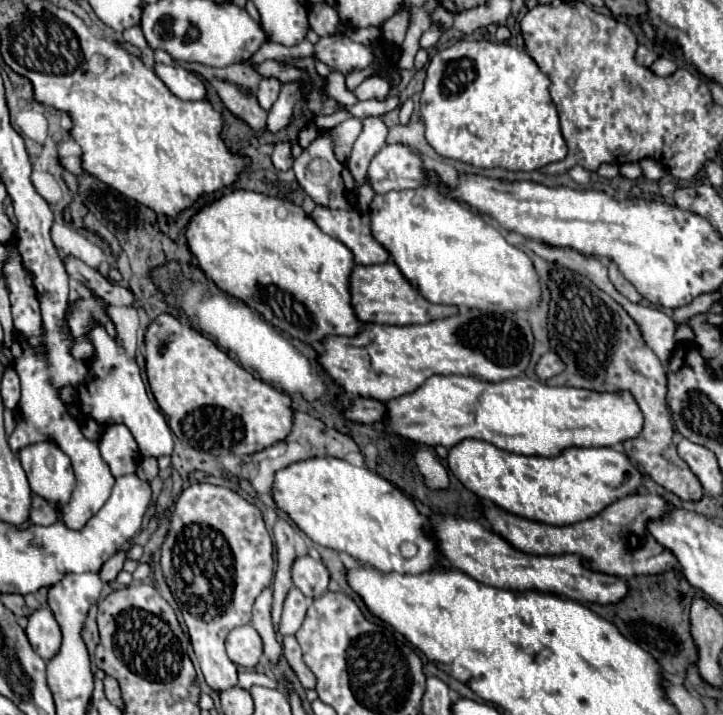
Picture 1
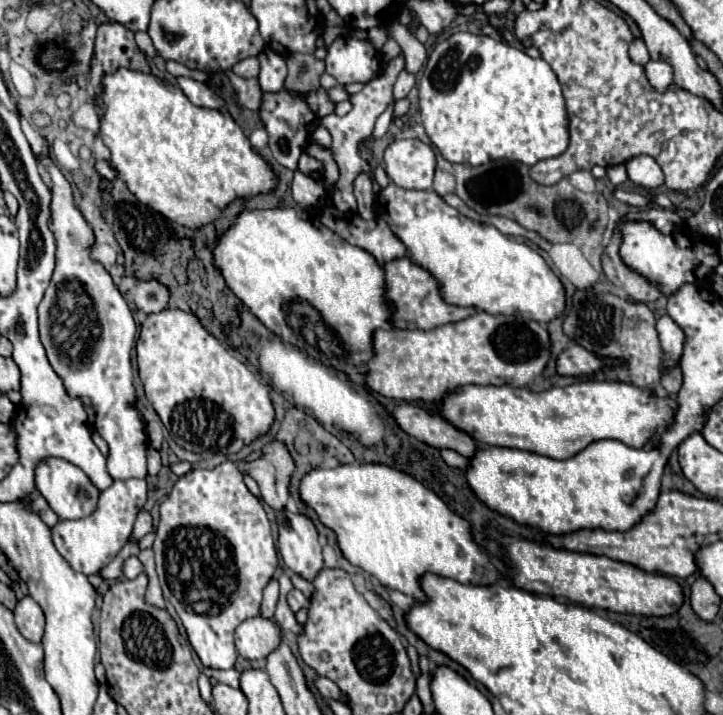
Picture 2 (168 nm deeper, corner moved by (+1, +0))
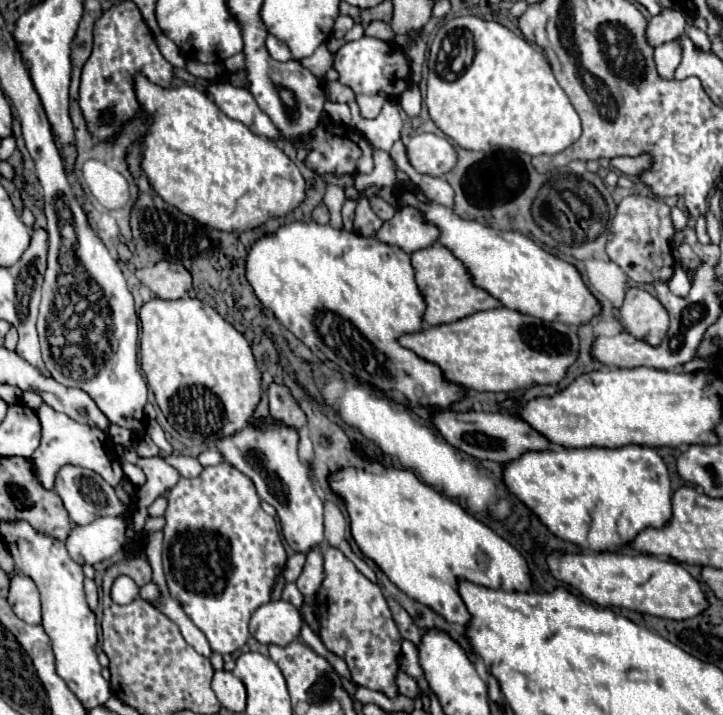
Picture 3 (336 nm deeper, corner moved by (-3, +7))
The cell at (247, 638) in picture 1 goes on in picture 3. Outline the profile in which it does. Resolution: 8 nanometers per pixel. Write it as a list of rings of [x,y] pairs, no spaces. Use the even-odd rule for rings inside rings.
[[[268,602],[262,604],[250,618],[250,636],[260,644],[276,644],[286,646],[294,642],[300,634],[302,618],[298,610],[284,602]]]

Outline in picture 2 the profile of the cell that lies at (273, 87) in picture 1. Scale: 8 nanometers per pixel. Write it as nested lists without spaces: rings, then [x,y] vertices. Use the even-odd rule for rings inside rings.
[[[264,49],[258,55],[258,61],[260,61],[258,79],[262,91],[282,91],[286,79],[286,57],[272,49]]]

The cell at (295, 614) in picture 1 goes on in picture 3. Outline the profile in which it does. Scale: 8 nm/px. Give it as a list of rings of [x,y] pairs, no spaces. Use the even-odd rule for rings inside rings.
[[[316,548],[306,554],[306,566],[304,566],[304,572],[300,574],[300,578],[296,580],[296,586],[304,596],[314,596],[318,592],[322,580],[324,580],[322,552]]]

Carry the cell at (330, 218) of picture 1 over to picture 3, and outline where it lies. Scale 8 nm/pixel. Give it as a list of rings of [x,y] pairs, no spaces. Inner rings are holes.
[[[400,208],[392,220],[380,226],[376,238],[384,244],[398,246],[404,252],[412,254],[416,250],[432,246],[438,238],[438,230],[424,222],[422,214],[416,208]]]

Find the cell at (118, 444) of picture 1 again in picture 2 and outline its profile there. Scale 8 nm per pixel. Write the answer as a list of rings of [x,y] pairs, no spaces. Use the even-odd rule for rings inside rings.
[[[44,141],[42,157],[38,161],[52,179],[50,229],[56,241],[56,267],[44,299],[38,305],[40,341],[52,369],[62,379],[66,393],[82,401],[90,427],[110,445],[108,473],[112,479],[146,477],[148,435],[142,413],[136,407],[138,395],[130,363],[130,351],[136,341],[136,323],[106,267],[90,257],[94,247],[92,227],[76,207],[72,185],[52,163],[48,151],[50,147]]]

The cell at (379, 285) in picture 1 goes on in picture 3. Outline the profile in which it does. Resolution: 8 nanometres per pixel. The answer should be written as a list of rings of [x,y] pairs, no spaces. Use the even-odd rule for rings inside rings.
[[[432,244],[430,248],[422,248],[410,254],[412,260],[412,268],[416,274],[416,284],[420,294],[424,296],[426,302],[426,310],[424,310],[424,322],[428,326],[438,326],[438,324],[450,324],[456,322],[460,318],[466,318],[474,312],[480,310],[492,310],[498,308],[498,300],[494,300],[488,292],[476,288],[472,284],[470,274],[466,272],[466,268],[462,266],[462,262],[458,258],[452,256],[450,250],[446,250],[440,244]]]

